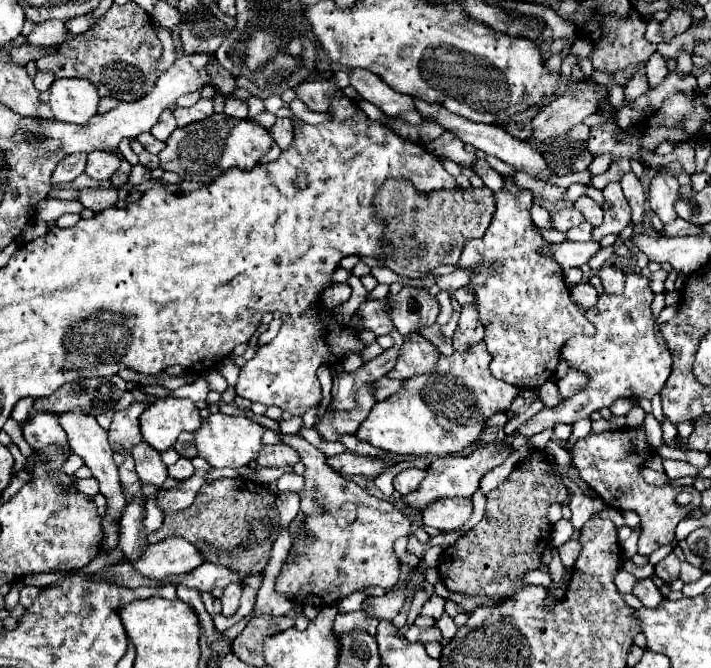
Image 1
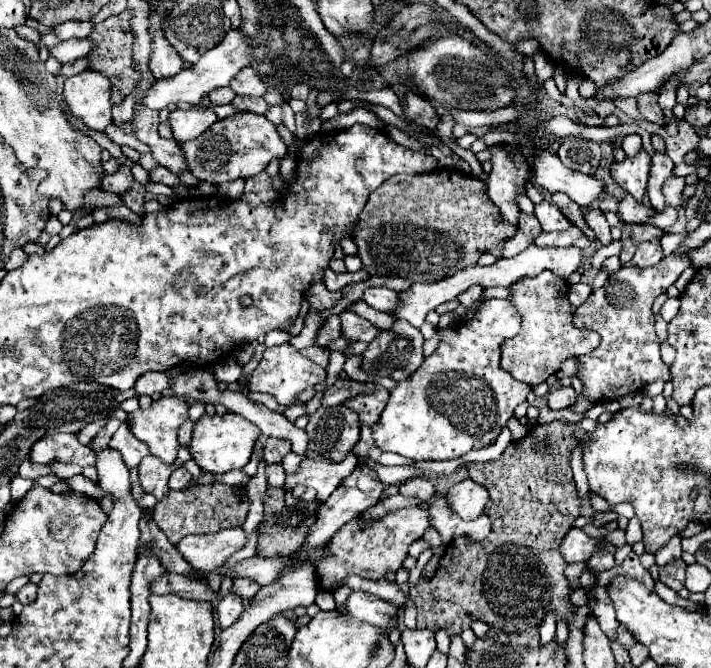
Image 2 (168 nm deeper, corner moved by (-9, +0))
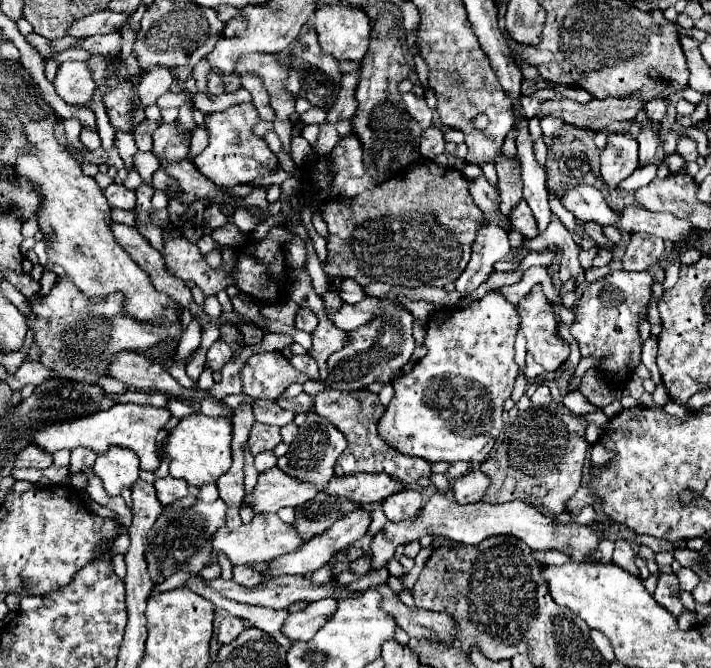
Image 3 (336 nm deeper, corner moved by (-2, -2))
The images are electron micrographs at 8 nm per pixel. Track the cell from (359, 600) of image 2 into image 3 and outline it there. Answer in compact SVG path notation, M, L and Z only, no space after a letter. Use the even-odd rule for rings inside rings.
M334 598L312 602L306 606L306 610L290 614L282 626L282 632L290 640L310 640L318 628L322 628L322 624L326 624L326 620L336 612L336 608L338 602L334 602Z

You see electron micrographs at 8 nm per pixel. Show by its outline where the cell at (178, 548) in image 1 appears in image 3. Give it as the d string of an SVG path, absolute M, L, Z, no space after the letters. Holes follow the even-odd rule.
M254 514L252 522L242 524L236 530L230 530L228 526L222 526L212 536L212 550L222 552L230 558L232 564L254 564L254 562L270 562L282 554L288 554L290 550L296 550L302 544L296 530L292 530L290 524L284 524L278 514Z

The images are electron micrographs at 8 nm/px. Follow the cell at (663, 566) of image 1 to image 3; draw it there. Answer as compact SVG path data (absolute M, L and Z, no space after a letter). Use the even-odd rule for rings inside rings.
M660 574L658 578L658 586L654 592L654 600L660 606L666 606L666 610L670 610L674 616L680 616L680 612L684 610L682 602L678 600L678 578L676 574Z

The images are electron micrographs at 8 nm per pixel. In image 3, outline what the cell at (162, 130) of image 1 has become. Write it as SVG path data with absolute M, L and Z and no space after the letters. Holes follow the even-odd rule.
M144 120L142 124L138 124L134 128L134 138L136 138L136 146L138 150L152 150L152 132L158 128L156 120Z

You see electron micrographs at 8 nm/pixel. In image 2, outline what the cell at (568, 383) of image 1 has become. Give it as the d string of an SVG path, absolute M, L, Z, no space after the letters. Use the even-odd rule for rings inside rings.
M561 386L561 388L547 394L547 406L551 410L569 408L569 406L573 406L573 400L577 400L577 394L575 394L573 386Z

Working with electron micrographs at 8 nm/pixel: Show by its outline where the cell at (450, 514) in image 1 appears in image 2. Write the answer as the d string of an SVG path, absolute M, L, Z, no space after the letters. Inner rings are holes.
M471 478L457 482L449 488L447 498L451 502L451 508L463 518L463 520L475 520L481 516L485 504L487 504L487 488L473 482Z

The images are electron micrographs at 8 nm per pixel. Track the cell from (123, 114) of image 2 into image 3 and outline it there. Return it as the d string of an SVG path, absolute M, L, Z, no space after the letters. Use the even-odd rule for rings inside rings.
M116 130L114 144L116 144L120 156L124 158L126 168L130 168L130 166L134 164L134 162L132 162L132 156L138 152L138 148L136 148L136 144L134 144L134 136L128 134L128 132L124 132L124 130Z

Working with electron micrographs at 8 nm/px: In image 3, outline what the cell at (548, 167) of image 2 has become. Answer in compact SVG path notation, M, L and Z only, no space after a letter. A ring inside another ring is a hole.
M578 184L576 190L566 188L560 200L562 206L582 222L594 220L600 226L614 226L618 222L618 214L604 202L602 192L596 186Z

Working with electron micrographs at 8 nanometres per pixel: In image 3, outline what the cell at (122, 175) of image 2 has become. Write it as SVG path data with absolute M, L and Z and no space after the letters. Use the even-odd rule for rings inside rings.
M112 182L108 188L104 188L104 196L108 198L110 206L124 208L124 210L134 210L136 206L136 196L132 190L128 190L124 184Z

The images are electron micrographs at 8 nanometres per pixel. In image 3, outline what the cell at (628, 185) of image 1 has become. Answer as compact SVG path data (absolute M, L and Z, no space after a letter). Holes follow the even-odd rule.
M626 132L610 134L606 150L600 152L600 164L602 180L616 190L638 168L638 142Z

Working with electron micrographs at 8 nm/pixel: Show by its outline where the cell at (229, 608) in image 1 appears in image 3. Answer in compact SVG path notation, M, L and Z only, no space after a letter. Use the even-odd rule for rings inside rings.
M234 566L234 582L246 588L254 588L262 582L262 574L252 570L250 566Z

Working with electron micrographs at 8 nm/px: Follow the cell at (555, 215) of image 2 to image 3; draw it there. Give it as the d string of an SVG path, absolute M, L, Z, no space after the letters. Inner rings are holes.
M518 202L518 206L514 208L514 212L510 214L510 220L512 220L512 226L516 230L520 230L526 238L536 238L540 234L538 230L538 224L534 220L534 214L530 210L530 206L526 206L526 202Z

